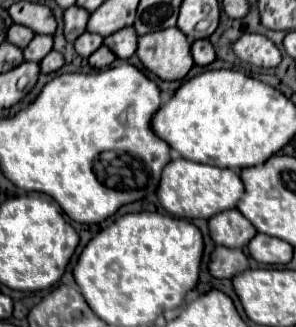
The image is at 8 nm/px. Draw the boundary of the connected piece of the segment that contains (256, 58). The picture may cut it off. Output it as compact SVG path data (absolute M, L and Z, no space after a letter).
M244 33L232 43L232 51L240 61L256 67L276 67L280 63L280 49L264 35Z

